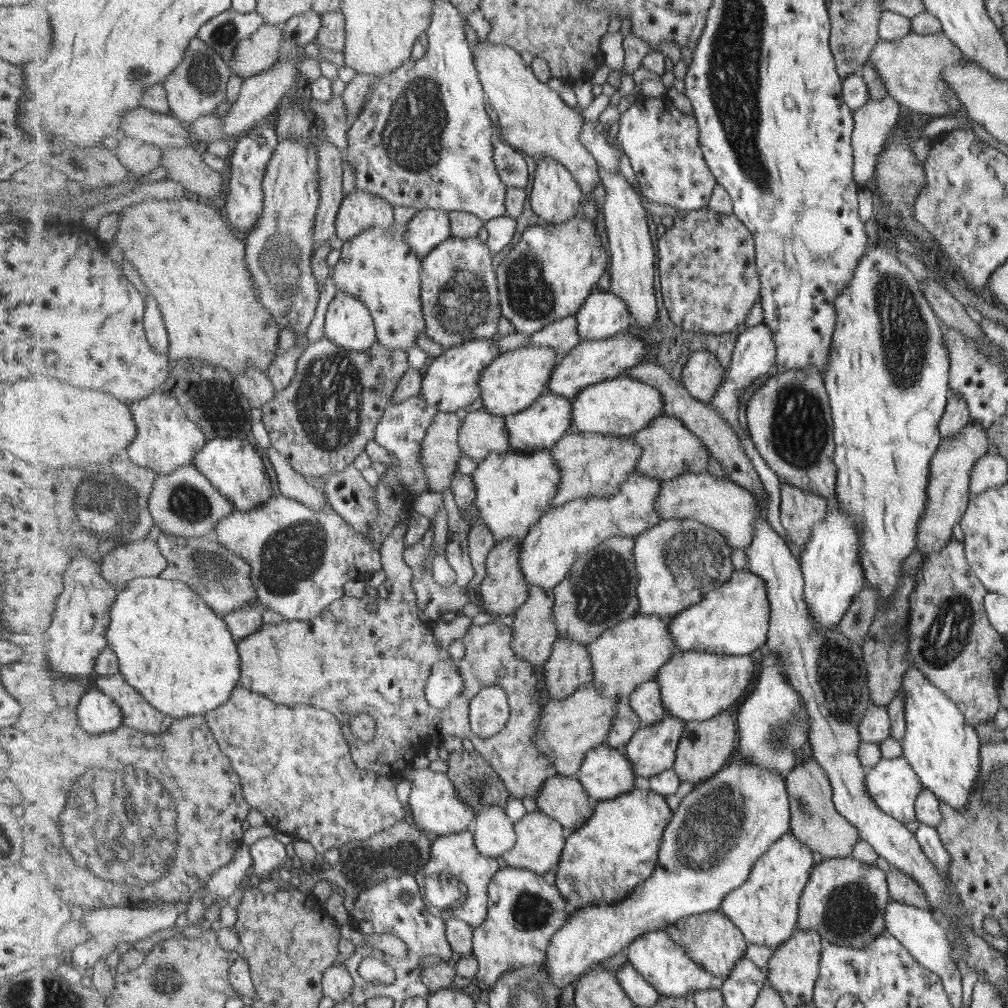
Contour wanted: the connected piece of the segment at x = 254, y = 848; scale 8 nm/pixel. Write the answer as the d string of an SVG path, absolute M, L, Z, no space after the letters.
M274 836L261 838L250 847L254 860L254 869L269 874L275 869L287 867L291 857L290 846L285 846Z

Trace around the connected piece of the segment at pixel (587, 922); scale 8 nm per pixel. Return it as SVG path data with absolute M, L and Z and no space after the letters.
M733 757L723 770L719 771L715 776L712 776L702 784L696 785L696 787L682 799L678 810L674 813L672 822L664 833L663 842L660 847L660 856L658 858L660 864L648 881L644 881L641 885L635 888L635 891L633 891L633 894L629 895L629 898L625 898L613 905L587 905L587 907L577 907L570 910L567 923L561 927L559 932L555 933L554 938L552 939L552 945L549 948L545 963L549 965L549 973L551 973L551 977L553 977L553 982L561 987L562 992L562 989L565 988L567 984L571 984L573 980L580 980L580 977L583 976L583 973L586 972L586 970L589 970L589 968L593 968L593 966L603 962L603 960L607 960L607 958L613 958L613 956L617 956L627 951L638 937L655 931L665 931L668 926L675 924L676 921L681 918L708 914L711 911L721 909L725 897L732 893L733 890L744 886L744 883L748 881L749 876L751 875L751 870L753 869L753 866L756 865L756 862L759 861L765 853L768 853L768 851L785 836L785 834L791 832L791 822L792 812L790 810L790 796L785 775L781 775L779 771L773 771L773 769L767 769L767 767L761 767L761 765L751 763L749 759Z

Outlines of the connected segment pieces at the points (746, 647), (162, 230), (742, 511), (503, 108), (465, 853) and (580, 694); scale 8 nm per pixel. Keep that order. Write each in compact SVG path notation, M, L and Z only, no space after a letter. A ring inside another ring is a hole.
M740 569L723 586L708 592L702 602L674 617L669 631L679 651L747 655L767 644L771 611L767 581L750 569Z
M190 195L177 198L173 201L146 199L143 202L124 207L120 213L120 225L115 236L115 244L119 246L120 250L123 250L125 260L137 270L149 293L153 293L153 299L159 303L159 309L161 309L161 314L168 331L171 358L203 360L214 367L226 369L236 378L241 376L241 374L247 373L250 369L260 369L263 373L268 373L268 369L273 365L277 357L277 350L279 350L281 326L278 324L277 318L273 317L273 313L261 303L261 299L257 295L255 281L253 281L251 271L247 269L247 263L245 263L245 240L237 238L237 232L229 223L229 220L223 220L223 216L215 208L198 202Z
M688 473L664 481L661 494L655 502L655 509L661 513L661 520L697 519L718 530L733 548L746 550L757 536L757 518L761 507L753 492L727 479L717 479L709 473Z
M477 41L474 49L477 72L487 94L487 101L498 115L505 140L534 160L553 157L565 165L583 190L581 214L596 223L600 204L590 194L603 180L592 151L581 142L584 124L581 112L567 106L557 92L551 90L547 83L541 82L532 67L525 64L521 53L513 47Z
M471 830L462 831L460 834L433 836L430 850L430 860L414 875L417 880L417 886L423 894L423 902L428 912L434 916L442 918L459 918L465 920L474 928L483 926L483 922L488 918L488 887L492 879L496 877L497 872L503 867L502 860L495 857L489 857L481 853L476 846L474 833ZM425 878L454 878L457 882L464 883L467 894L466 898L461 900L457 907L451 909L439 910L437 906L431 906L425 899Z
M595 680L584 684L576 693L566 699L545 701L544 714L535 741L537 747L553 761L560 776L577 776L585 760L586 754L607 741L607 734L613 728L613 720L617 718L617 704L623 698L605 697L597 687Z

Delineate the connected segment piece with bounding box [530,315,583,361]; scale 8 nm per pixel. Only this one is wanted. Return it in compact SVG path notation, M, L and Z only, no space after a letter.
M573 315L563 318L561 321L554 321L549 327L534 333L531 336L530 344L534 346L550 346L557 352L558 361L562 361L582 340L580 323L577 317Z

